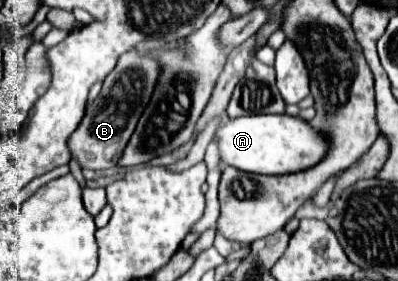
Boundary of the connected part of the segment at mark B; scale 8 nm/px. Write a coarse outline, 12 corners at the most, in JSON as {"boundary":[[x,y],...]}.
{"boundary":[[128,51],[86,105],[68,149],[82,169],[118,163],[158,63]]}

